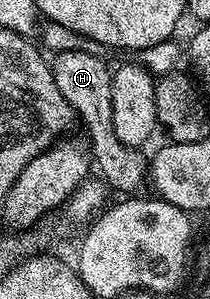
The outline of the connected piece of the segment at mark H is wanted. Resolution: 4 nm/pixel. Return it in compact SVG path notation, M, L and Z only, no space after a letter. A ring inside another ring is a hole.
M63 51L56 53L51 60L54 85L61 96L84 124L92 161L103 182L119 194L133 194L146 183L149 162L138 148L126 147L113 130L112 71L107 68L101 56L89 55L83 51Z

